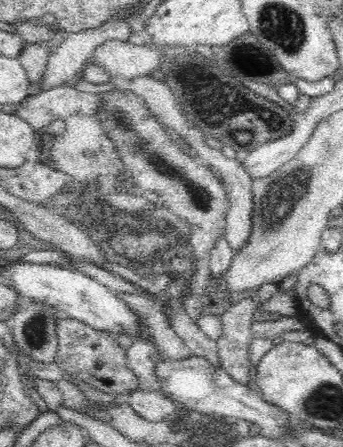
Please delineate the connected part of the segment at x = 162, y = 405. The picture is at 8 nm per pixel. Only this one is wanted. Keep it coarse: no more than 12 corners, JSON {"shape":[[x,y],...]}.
{"shape":[[138,389],[125,400],[146,421],[175,417],[176,403]]}

